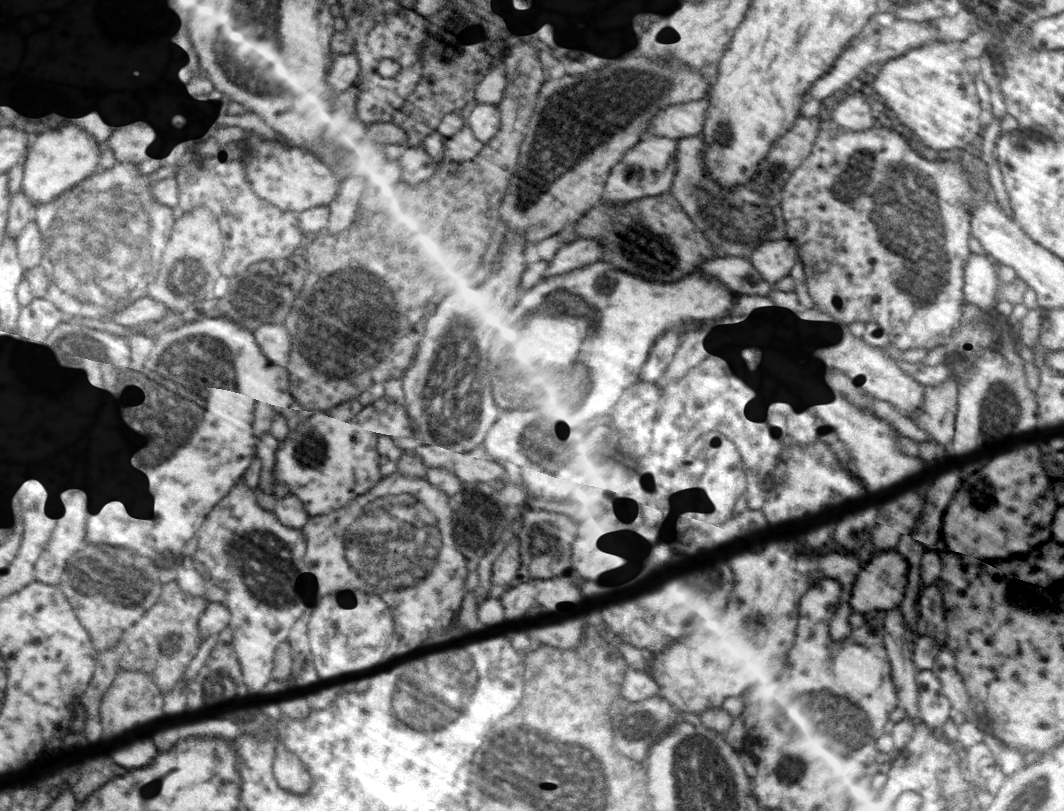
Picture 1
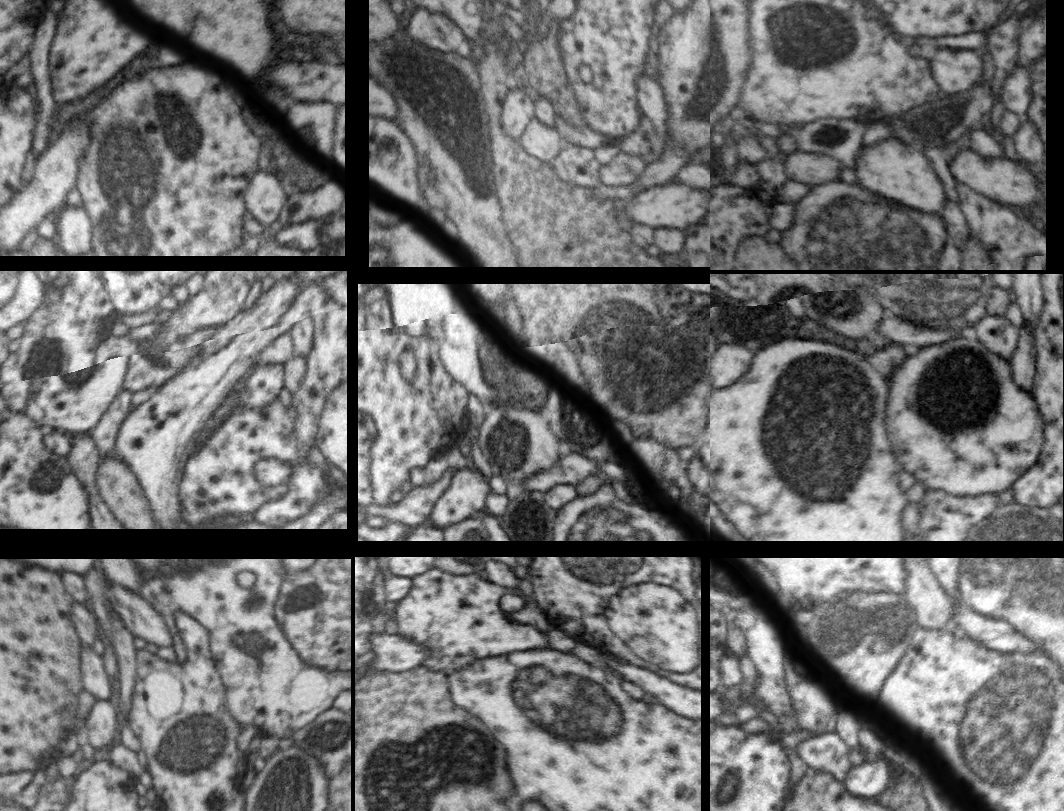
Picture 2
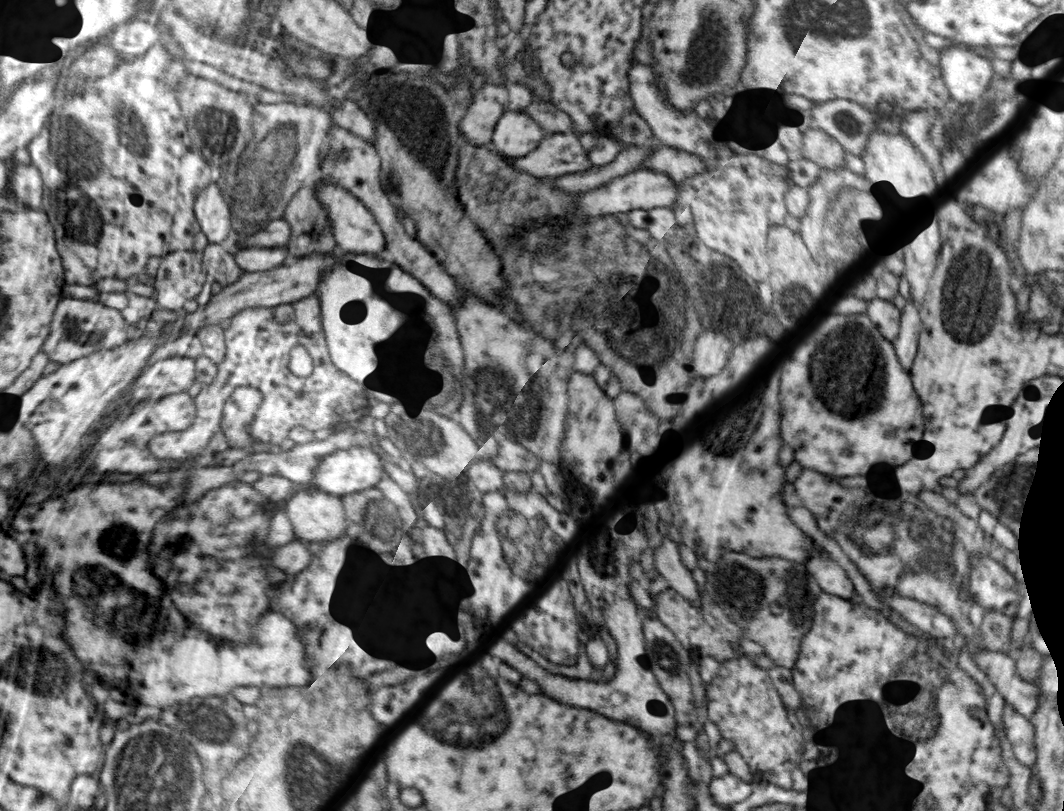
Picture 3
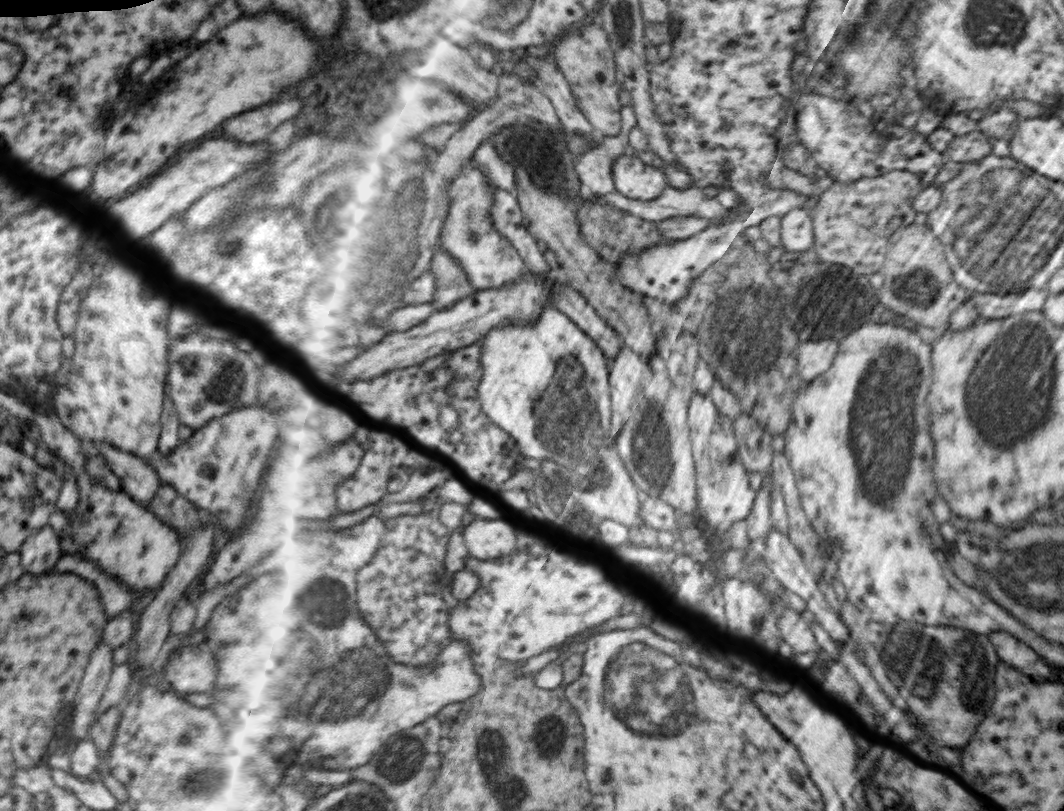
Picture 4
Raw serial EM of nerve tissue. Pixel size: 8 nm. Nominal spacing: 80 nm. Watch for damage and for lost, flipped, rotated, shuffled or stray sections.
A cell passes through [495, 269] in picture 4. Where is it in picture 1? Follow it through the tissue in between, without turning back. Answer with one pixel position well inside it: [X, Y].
[581, 253]

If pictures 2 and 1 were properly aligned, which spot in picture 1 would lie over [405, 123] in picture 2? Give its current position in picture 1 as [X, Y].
[617, 151]

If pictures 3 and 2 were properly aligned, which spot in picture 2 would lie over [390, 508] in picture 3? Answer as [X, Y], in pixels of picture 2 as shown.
[486, 535]

